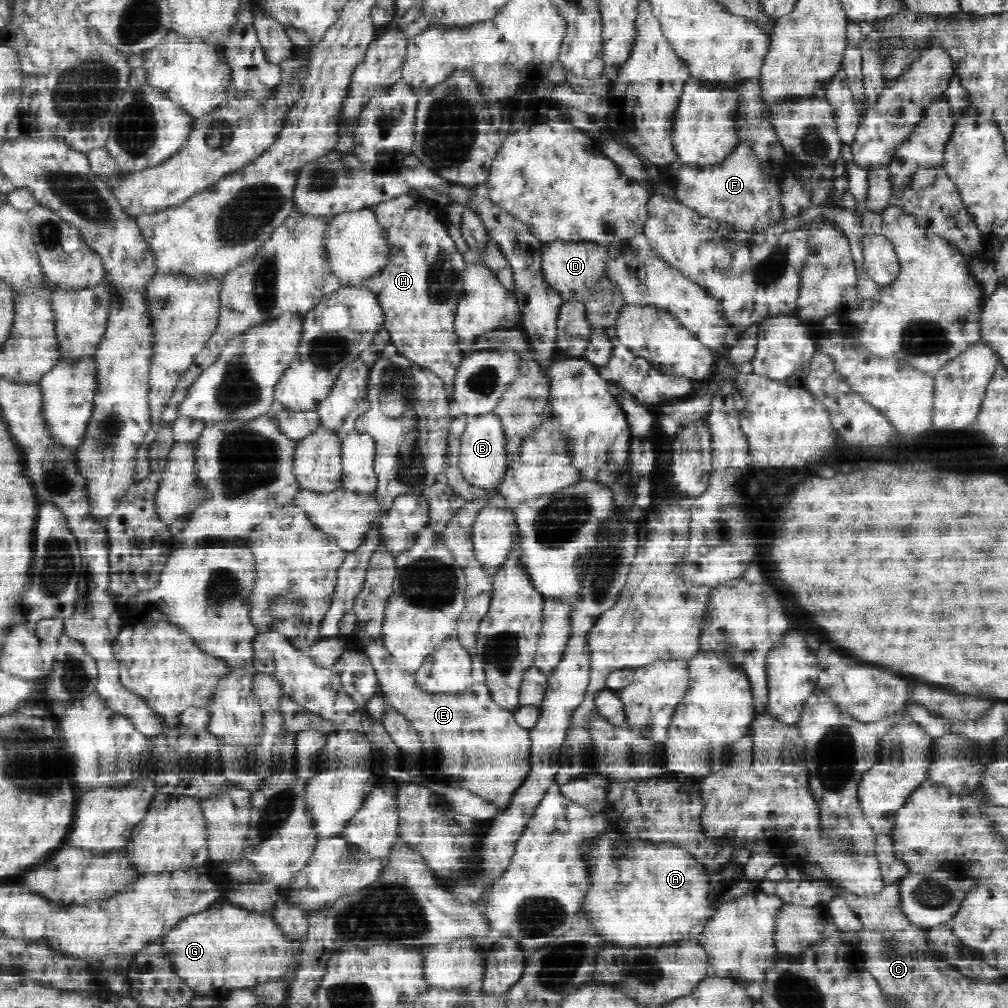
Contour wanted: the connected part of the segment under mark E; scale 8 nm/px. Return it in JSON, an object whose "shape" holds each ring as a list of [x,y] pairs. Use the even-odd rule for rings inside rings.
{"shape":[[[382,637],[366,643],[364,653],[373,664],[377,682],[390,704],[418,731],[421,746],[436,750],[442,774],[460,778],[444,779],[444,782],[450,782],[454,788],[468,788],[504,810],[512,792],[524,782],[530,770],[529,729],[516,722],[512,711],[500,708],[492,700],[485,683],[473,684],[468,690],[455,693],[431,693],[420,687],[413,672],[396,664]]]}

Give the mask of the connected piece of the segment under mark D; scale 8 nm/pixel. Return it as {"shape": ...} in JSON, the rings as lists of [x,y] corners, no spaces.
{"shape":[[[574,240],[570,242],[552,241],[542,246],[542,271],[548,284],[555,288],[563,302],[579,302],[590,294],[590,290],[605,275],[610,262],[608,246],[592,240]]]}

